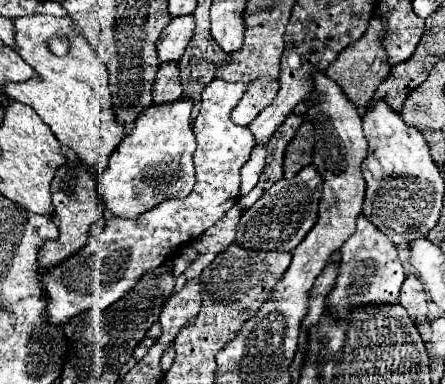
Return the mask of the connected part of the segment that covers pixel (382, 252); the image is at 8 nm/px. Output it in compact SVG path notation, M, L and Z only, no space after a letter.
M358 216L358 228L340 248L340 254L342 258L336 268L338 272L336 284L326 296L328 316L342 320L354 308L360 308L362 304L396 304L398 302L398 294L406 274L398 260L396 246L382 232L378 232L378 228L374 228L366 218Z

